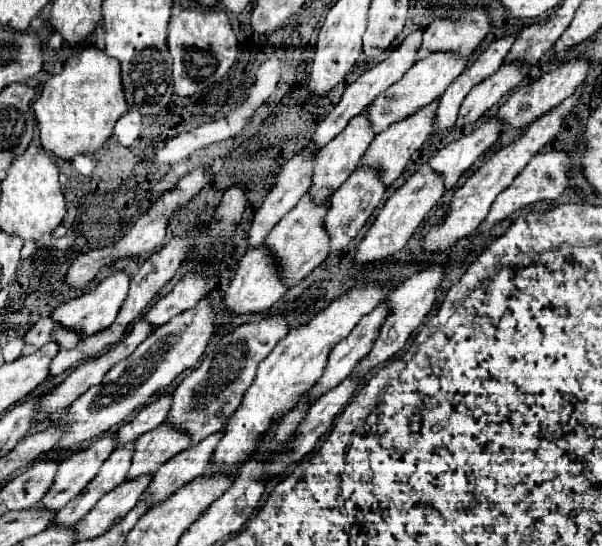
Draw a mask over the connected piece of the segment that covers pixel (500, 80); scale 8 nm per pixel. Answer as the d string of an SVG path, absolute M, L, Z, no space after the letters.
M502 65L496 75L476 85L460 107L454 131L462 131L464 125L472 125L482 115L486 115L504 95L508 95L508 91L516 89L524 77L526 73L520 73L516 65Z

